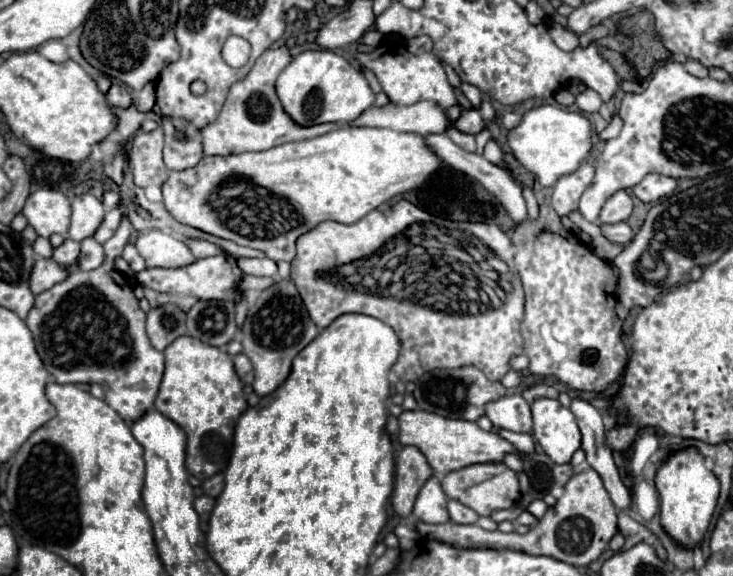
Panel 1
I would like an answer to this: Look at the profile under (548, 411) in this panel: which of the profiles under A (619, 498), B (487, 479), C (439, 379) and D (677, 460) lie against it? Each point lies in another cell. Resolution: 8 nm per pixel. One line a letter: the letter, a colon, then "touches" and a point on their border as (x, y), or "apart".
A: touches (577, 426)
B: apart
C: apart
D: apart

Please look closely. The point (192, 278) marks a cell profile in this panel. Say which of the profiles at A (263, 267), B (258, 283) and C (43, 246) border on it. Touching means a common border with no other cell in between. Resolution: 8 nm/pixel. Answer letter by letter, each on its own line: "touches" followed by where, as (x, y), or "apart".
A: touches (237, 265)
B: touches (238, 284)
C: apart

